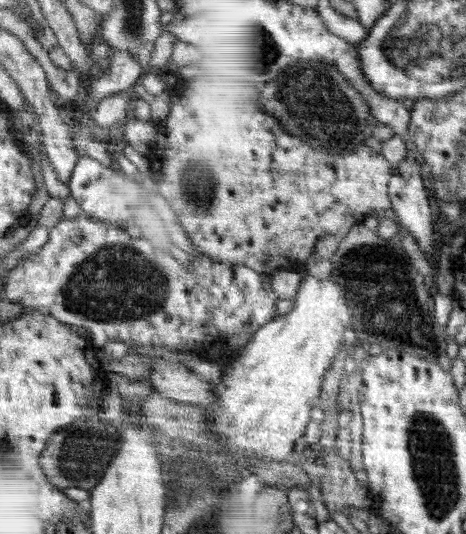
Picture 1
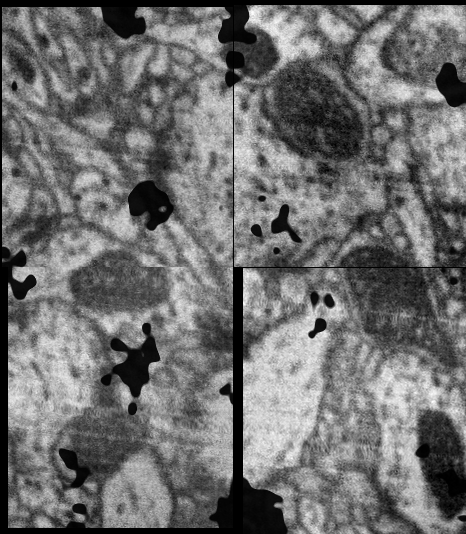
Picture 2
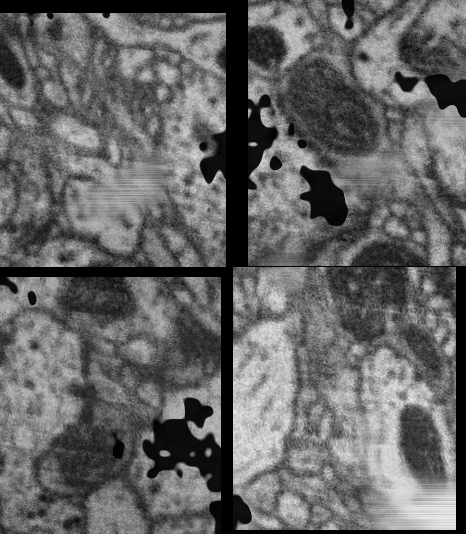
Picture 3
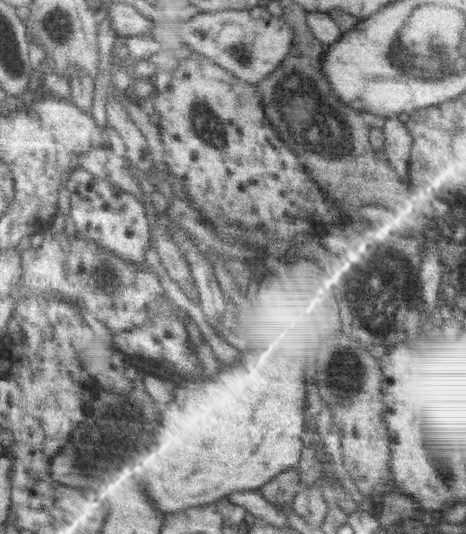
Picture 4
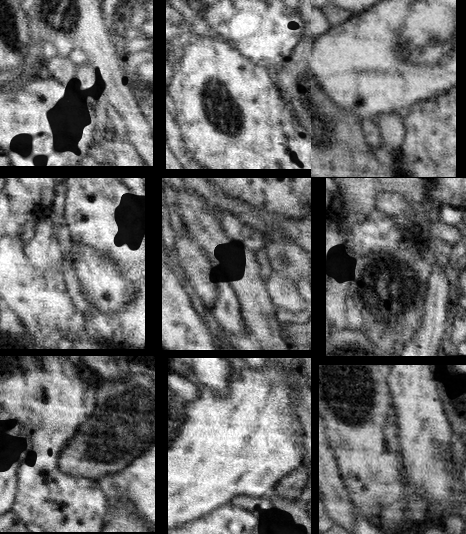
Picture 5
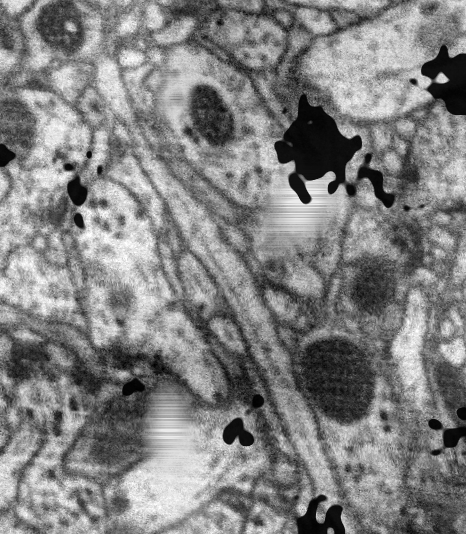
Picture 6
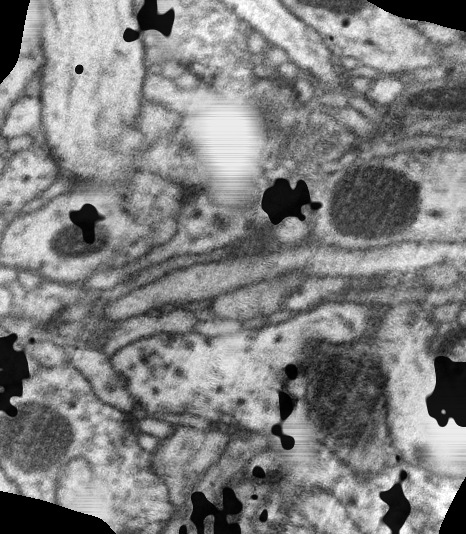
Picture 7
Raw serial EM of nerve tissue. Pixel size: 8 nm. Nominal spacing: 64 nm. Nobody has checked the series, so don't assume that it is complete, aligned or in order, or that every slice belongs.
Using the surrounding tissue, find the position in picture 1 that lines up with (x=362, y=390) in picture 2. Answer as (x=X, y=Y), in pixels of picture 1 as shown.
(x=353, y=390)

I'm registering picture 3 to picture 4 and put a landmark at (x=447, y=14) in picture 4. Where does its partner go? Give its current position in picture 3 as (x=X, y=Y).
(x=465, y=9)

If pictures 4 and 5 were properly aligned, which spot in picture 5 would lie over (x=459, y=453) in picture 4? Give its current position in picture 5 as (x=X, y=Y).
(x=462, y=466)

